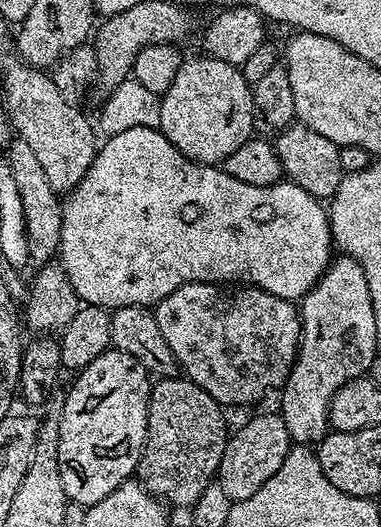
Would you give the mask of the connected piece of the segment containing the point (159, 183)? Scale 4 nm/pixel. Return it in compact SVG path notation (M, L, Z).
M131 127L131 131L119 131L112 134L108 138L109 141L100 146L97 151L97 157L91 163L91 167L87 171L87 175L83 175L83 179L75 188L64 198L61 207L61 248L59 250L59 264L67 271L67 279L71 279L71 287L75 287L77 296L87 305L98 305L101 309L110 311L119 307L131 307L132 305L143 305L146 307L156 306L157 302L162 301L167 295L171 295L171 291L175 291L179 287L183 287L189 281L208 281L210 283L248 283L250 286L267 291L271 295L279 295L279 299L287 299L294 303L300 302L311 291L311 287L315 287L318 279L325 274L325 268L329 266L331 254L334 252L335 242L332 233L329 232L329 215L326 206L320 200L311 195L307 195L307 191L303 191L303 187L293 185L289 180L282 179L278 185L271 187L251 187L251 183L239 183L239 179L231 179L231 175L225 173L224 168L217 165L203 165L200 161L192 161L190 157L184 157L174 145L168 141L161 132L160 128L148 129L147 127Z

